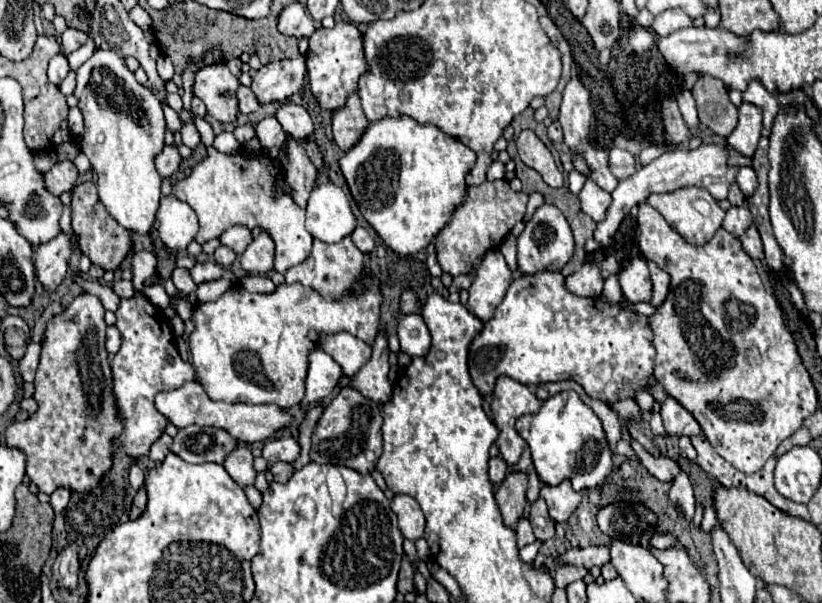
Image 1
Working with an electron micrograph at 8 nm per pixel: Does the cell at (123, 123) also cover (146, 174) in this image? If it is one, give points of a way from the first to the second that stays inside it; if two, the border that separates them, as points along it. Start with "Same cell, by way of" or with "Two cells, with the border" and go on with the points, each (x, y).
Same cell, by way of (129, 159)

